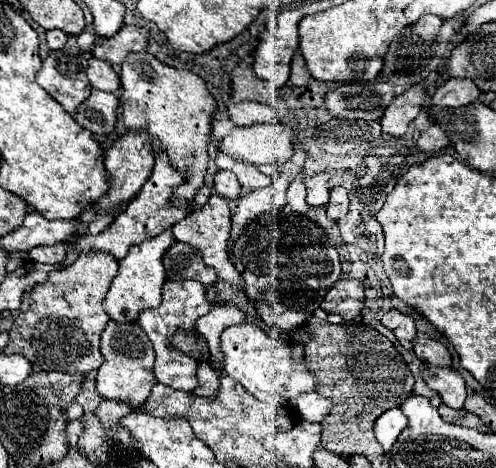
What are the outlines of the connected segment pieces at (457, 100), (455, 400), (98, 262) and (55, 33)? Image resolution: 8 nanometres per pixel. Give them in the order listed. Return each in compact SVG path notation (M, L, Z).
M447 80L437 88L435 96L431 98L431 110L439 112L445 108L461 108L479 98L479 88L473 80Z
M423 364L421 376L423 376L425 384L431 390L435 390L449 408L455 408L455 410L463 408L467 388L465 388L463 376L455 368L441 368L441 366L433 366L433 364Z
M105 252L83 254L71 266L53 270L47 282L37 284L29 292L29 308L21 312L13 320L13 328L9 332L9 344L5 346L5 354L21 354L39 370L61 370L61 372L81 372L87 374L97 370L103 364L103 356L99 350L99 336L109 322L109 316L103 310L103 298L109 290L111 280L117 274L117 260Z
M49 30L49 32L47 32L47 46L49 46L51 50L63 48L65 42L67 42L67 34L65 34L65 32L61 32L61 30Z

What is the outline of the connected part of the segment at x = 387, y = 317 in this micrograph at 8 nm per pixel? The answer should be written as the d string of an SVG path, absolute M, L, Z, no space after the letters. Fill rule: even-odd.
M389 310L387 314L383 314L381 324L397 336L397 340L403 348L407 348L407 350L413 348L413 338L415 338L417 330L415 330L415 322L409 314L403 314L399 310Z

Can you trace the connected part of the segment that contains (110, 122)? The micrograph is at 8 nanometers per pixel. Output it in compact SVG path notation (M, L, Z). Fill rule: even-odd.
M91 90L91 96L83 100L75 112L75 120L91 130L95 136L107 136L119 122L119 100L115 94L103 90Z

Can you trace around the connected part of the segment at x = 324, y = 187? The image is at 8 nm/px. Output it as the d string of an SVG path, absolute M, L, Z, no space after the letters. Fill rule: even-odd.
M317 174L313 178L305 178L309 206L325 206L329 202L329 184L327 182L329 182L327 174Z

